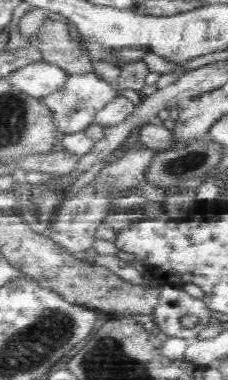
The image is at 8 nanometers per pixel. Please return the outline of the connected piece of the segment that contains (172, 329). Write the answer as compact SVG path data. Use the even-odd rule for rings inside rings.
M162 284L158 288L157 296L156 305L150 311L152 323L169 338L196 338L200 331L210 325L212 310L203 299L194 298L182 288L168 284ZM184 315L196 315L199 317L199 324L193 329L182 326L180 319Z

